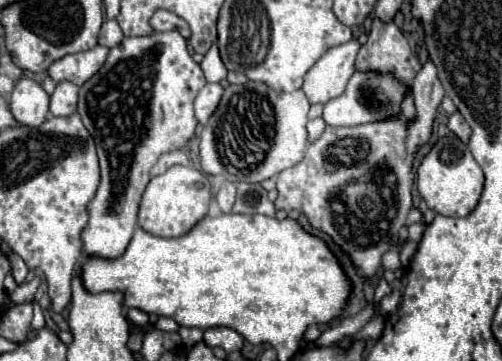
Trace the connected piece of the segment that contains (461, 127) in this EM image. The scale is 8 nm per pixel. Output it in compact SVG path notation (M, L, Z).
M457 111L457 113L453 113L451 117L449 117L449 123L447 123L447 127L463 141L463 143L467 143L469 141L469 137L471 137L471 127L465 123L465 119L463 119L463 115Z

